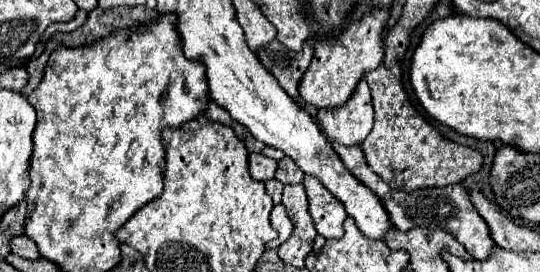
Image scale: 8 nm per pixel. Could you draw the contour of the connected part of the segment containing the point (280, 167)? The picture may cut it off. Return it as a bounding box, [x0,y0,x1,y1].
[275,158,303,184]

